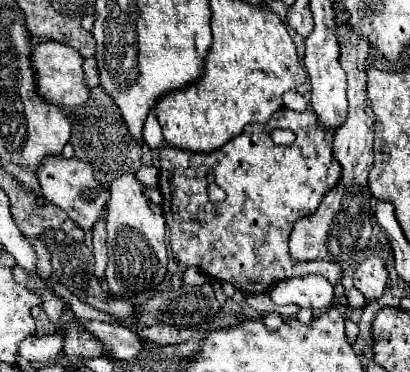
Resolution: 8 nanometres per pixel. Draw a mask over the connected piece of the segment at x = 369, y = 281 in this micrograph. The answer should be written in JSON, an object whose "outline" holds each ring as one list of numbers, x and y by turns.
{"outline":[[370,256,354,272,354,288,364,294,366,300,378,300,388,284,388,272,380,258]]}

